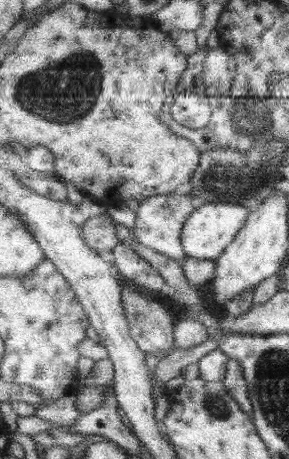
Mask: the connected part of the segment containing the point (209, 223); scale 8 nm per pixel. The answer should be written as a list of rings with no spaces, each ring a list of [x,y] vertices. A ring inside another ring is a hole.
[[[208,202],[194,210],[183,231],[183,246],[189,257],[198,260],[216,261],[222,257],[227,247],[236,240],[248,221],[252,211],[242,205]]]

